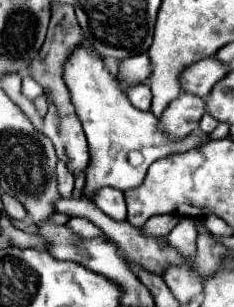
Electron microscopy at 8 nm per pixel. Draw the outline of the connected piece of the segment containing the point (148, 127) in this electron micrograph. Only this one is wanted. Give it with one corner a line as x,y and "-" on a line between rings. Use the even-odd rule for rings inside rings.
79,46
67,60
63,68
63,80
71,90
71,100
77,108
77,116
83,124
89,144
91,162
85,170
87,180
83,188
83,196
87,200
91,200
95,192
103,186
117,190
135,188
143,182
147,168
155,160
171,154
189,152
193,148
201,148
211,140
209,134
201,130
195,130
185,138
171,138
169,134
165,134
165,130
159,128
159,120
151,112
135,110
127,102
127,96
121,90
115,76
99,58
91,56
83,46

